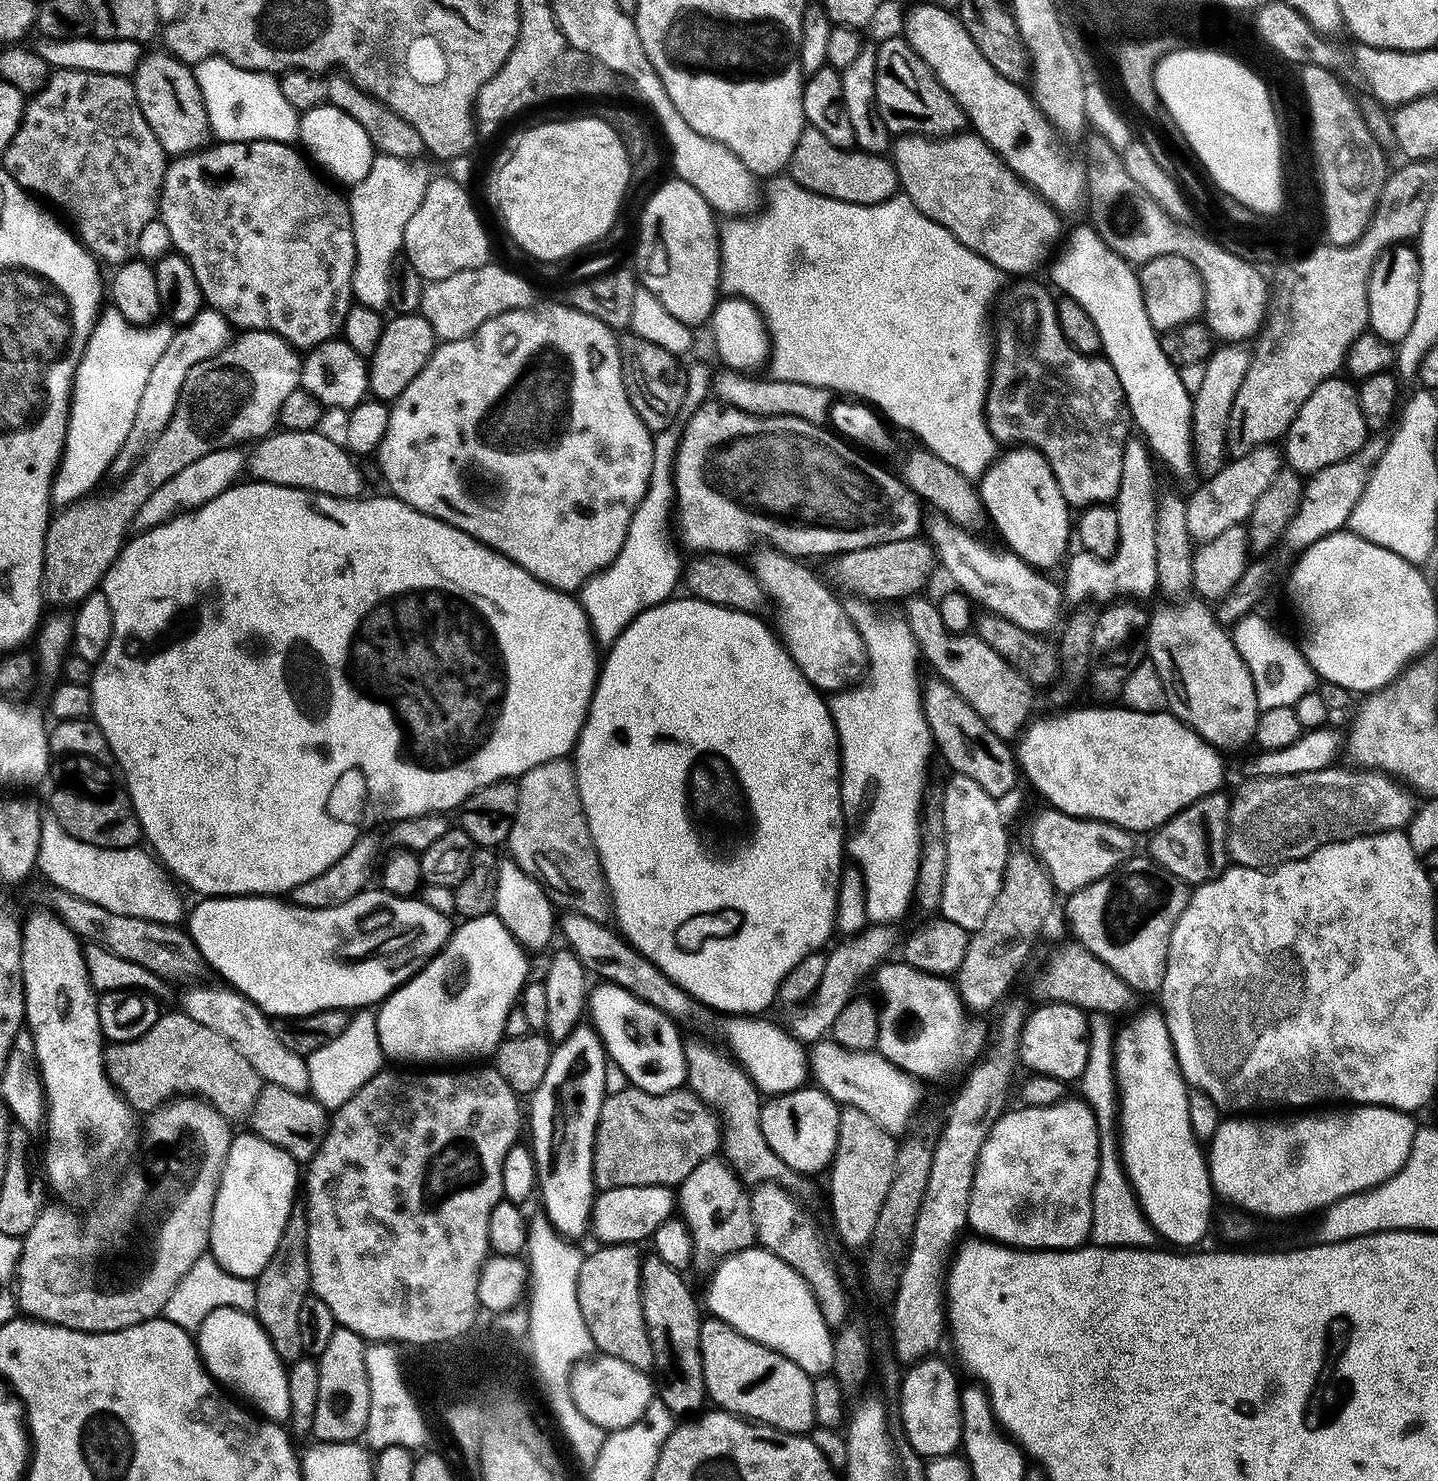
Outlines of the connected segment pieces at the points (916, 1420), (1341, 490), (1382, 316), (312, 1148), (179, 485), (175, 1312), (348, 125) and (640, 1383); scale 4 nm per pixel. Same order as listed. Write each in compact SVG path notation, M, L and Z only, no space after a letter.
M925 1358L916 1361L903 1373L898 1397L900 1409L898 1415L908 1444L914 1446L918 1455L951 1456L960 1448L960 1389L956 1376L948 1364L937 1358Z
M1369 438L1364 441L1359 452L1342 462L1334 462L1334 466L1326 466L1326 470L1318 470L1307 477L1303 485L1301 502L1292 520L1283 532L1283 543L1288 543L1288 548L1293 554L1299 554L1309 548L1314 542L1326 538L1332 532L1341 531L1347 525L1350 514L1362 498L1368 485L1372 468L1380 460L1384 452L1385 441Z
M1393 244L1374 262L1368 283L1368 328L1380 340L1398 342L1406 338L1418 310L1418 274L1420 263L1415 247Z
M264 1084L257 1100L248 1113L247 1123L252 1123L251 1131L266 1142L286 1150L297 1162L307 1162L320 1149L324 1131L328 1129L329 1113L312 1099L311 1095L294 1090L282 1090L277 1084Z
M233 446L223 448L214 454L206 454L206 458L198 458L198 462L190 462L186 470L178 470L170 482L164 482L151 496L142 504L142 509L133 520L133 525L139 530L153 528L171 520L173 516L189 511L191 508L201 508L206 502L218 498L231 485L241 479L240 471L246 468L245 453L240 453L239 447Z
M210 1254L202 1255L190 1270L174 1286L170 1298L166 1298L163 1319L174 1322L174 1326L182 1326L187 1332L195 1333L202 1326L206 1314L219 1308L237 1308L243 1312L252 1312L256 1306L256 1285L251 1279L230 1274Z
M327 102L319 104L317 108L307 113L306 118L300 120L300 132L308 139L302 144L303 151L325 173L328 171L327 175L333 181L341 180L342 183L348 184L347 186L354 186L362 182L362 178L366 178L372 165L374 149L366 130L362 130L362 126L358 126L358 122L350 118L350 114L338 110Z
M603 1354L579 1361L569 1378L569 1388L581 1414L608 1434L640 1422L654 1399L654 1380L649 1373L622 1362L622 1358Z

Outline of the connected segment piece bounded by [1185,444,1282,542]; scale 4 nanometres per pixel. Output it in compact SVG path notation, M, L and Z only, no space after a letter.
M1263 444L1245 456L1231 459L1218 474L1207 477L1186 503L1187 532L1198 542L1212 540L1223 530L1243 525L1252 512L1256 500L1268 488L1271 480L1282 468L1281 453L1273 445Z

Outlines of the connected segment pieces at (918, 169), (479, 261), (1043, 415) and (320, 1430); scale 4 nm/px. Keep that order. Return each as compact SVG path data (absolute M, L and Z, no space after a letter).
M964 130L955 136L946 136L943 138L933 138L930 136L921 136L919 134L897 135L890 148L890 159L896 166L896 173L900 179L900 188L902 189L903 195L908 197L908 201L922 214L926 214L926 218L938 222L938 226L942 226L951 236L958 238L958 242L962 246L966 246L970 250L977 252L982 258L986 258L997 271L1005 275L1008 273L1024 276L1036 271L1043 263L1044 266L1053 253L1057 251L1058 245L1062 240L1062 232L1060 236L1061 213L1057 212L1044 197L1039 196L1035 190L1028 187L1019 176L1015 176L1012 170L1004 165L1004 159L1000 157L983 138L973 134L971 131Z
M440 174L440 177L429 179L428 189L422 198L422 206L414 210L414 218L406 222L404 231L403 255L408 255L407 263L417 272L424 281L441 280L450 278L450 274L458 274L462 270L474 270L483 264L489 263L488 256L488 232L468 197L469 189L463 184L454 182L447 174Z
M1040 284L1022 285L1020 308L1010 309L1000 329L995 329L984 417L997 445L1027 446L1042 453L1069 506L1115 501L1122 482L1122 454L1130 439L1130 415L1122 383L1103 355L1079 352L1066 342L1058 326L1056 300Z
M337 1326L330 1334L326 1350L316 1360L318 1366L318 1410L314 1410L311 1435L322 1444L351 1444L367 1430L370 1413L370 1382L367 1381L366 1341L354 1330Z

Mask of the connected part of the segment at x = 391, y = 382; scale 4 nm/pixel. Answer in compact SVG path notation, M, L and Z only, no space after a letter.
M406 312L403 314L393 315L393 320L389 319L382 330L382 338L378 338L378 346L374 346L374 354L368 360L368 392L375 399L385 402L395 401L396 397L414 382L414 378L426 366L426 362L432 356L432 352L438 347L438 341L430 322L416 312Z

